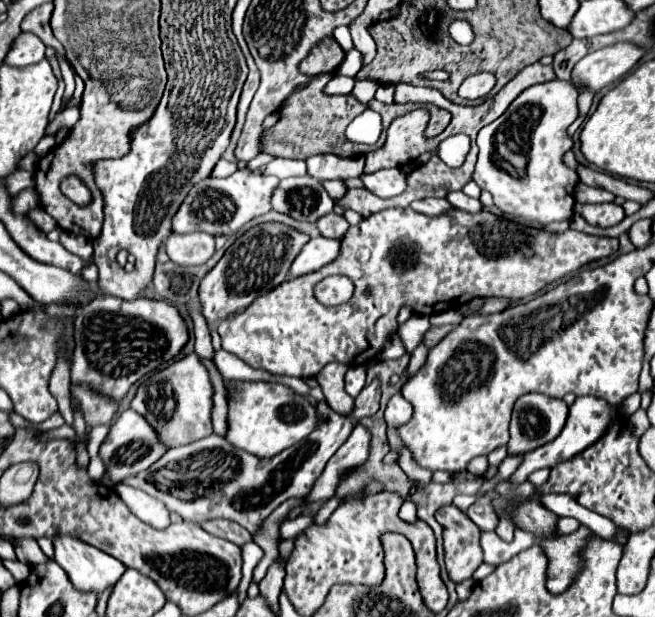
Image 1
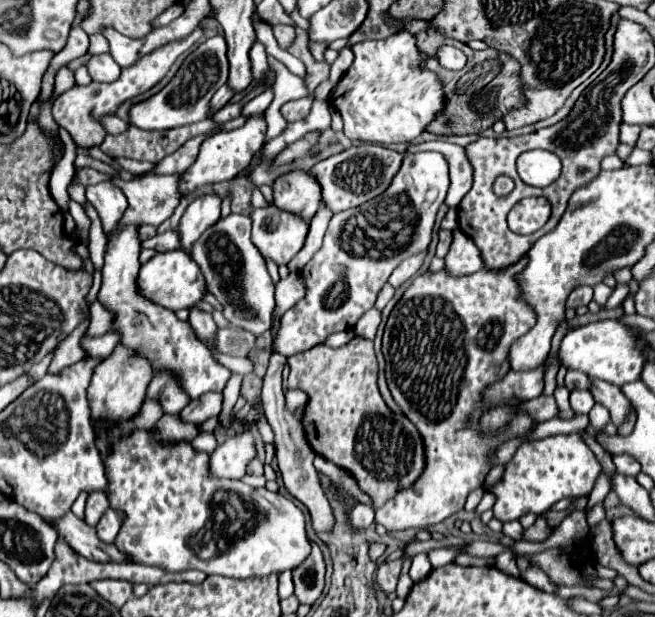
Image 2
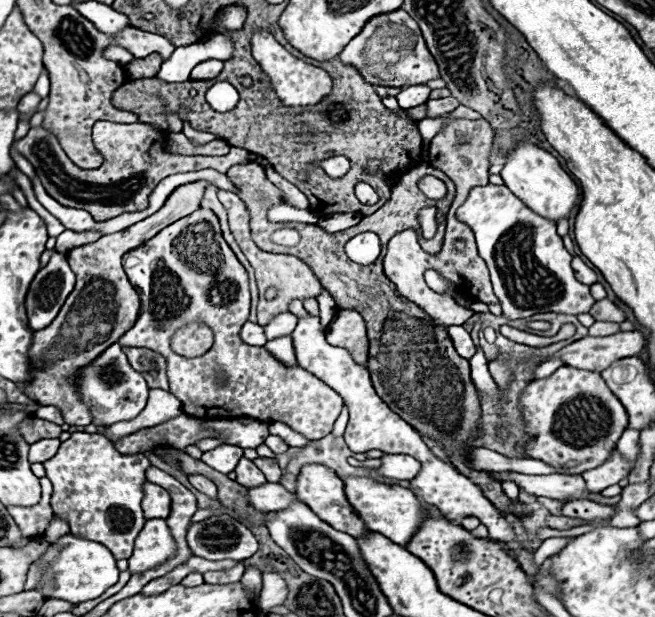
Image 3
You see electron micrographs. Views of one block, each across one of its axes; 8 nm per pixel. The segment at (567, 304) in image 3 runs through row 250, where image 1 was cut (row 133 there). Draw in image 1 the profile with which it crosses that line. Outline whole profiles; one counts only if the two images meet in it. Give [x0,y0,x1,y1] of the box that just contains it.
[472,80,578,226]

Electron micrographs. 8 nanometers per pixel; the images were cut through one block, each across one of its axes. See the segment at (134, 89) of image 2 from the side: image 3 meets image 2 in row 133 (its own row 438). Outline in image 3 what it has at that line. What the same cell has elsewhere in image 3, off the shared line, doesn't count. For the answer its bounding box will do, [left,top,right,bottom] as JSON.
[42,432,150,560]

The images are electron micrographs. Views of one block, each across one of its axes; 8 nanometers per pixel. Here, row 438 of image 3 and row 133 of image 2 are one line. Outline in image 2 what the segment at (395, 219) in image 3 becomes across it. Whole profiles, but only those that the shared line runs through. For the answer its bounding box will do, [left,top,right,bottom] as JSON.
[416,28,526,134]

